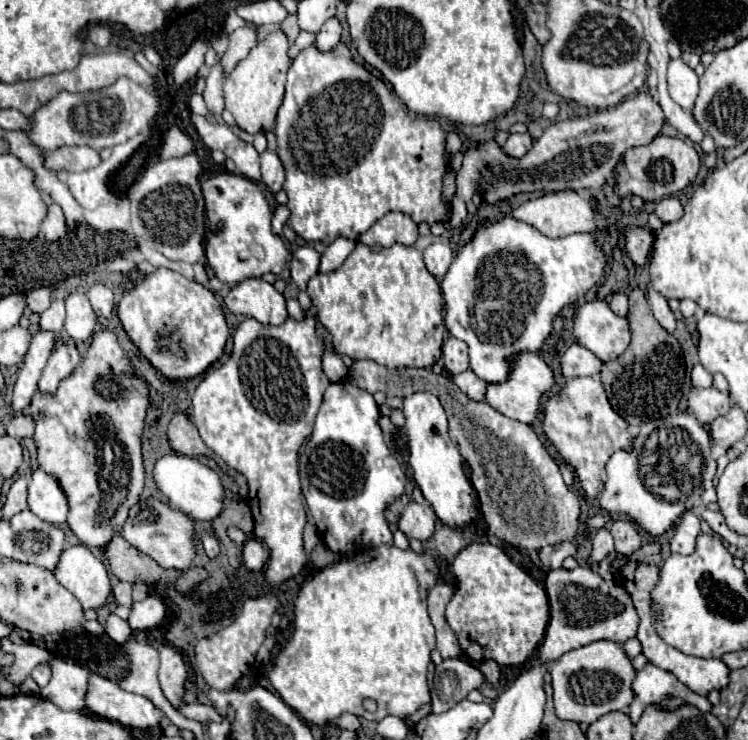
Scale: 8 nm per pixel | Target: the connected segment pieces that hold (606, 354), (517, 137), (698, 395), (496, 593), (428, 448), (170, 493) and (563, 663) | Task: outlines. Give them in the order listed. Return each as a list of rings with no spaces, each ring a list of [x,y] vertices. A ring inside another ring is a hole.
[[[604,300],[586,302],[578,308],[574,336],[580,346],[592,350],[602,362],[608,362],[628,346],[628,320],[616,316]]]
[[[524,132],[524,134],[510,134],[508,142],[506,142],[502,148],[504,148],[504,152],[506,152],[508,156],[522,158],[522,156],[532,148],[532,144],[534,144],[534,142],[532,142],[530,134]]]
[[[692,388],[688,394],[688,408],[694,412],[700,424],[708,426],[718,416],[724,416],[732,404],[726,392],[720,392],[716,388]]]
[[[470,544],[460,550],[452,562],[452,576],[456,580],[456,586],[450,602],[446,604],[446,620],[468,658],[478,664],[494,660],[500,668],[522,666],[524,662],[528,662],[536,646],[544,640],[544,632],[550,618],[550,604],[545,588],[494,544]],[[500,604],[512,610],[498,610]]]
[[[416,392],[414,396],[404,398],[402,410],[406,416],[404,430],[408,434],[410,468],[414,472],[416,484],[442,524],[454,530],[466,530],[470,522],[478,518],[478,498],[476,490],[464,474],[462,456],[448,436],[448,420],[440,400],[430,392]]]
[[[168,454],[156,462],[154,480],[160,492],[168,498],[172,508],[180,508],[194,520],[216,520],[224,510],[224,486],[220,476],[206,464],[200,464],[196,458],[182,454]]]
[[[600,640],[570,650],[552,664],[550,674],[554,688],[554,708],[560,720],[592,724],[604,714],[626,710],[634,700],[632,682],[636,678],[636,668],[632,666],[632,660],[624,652],[622,644],[616,642]]]

